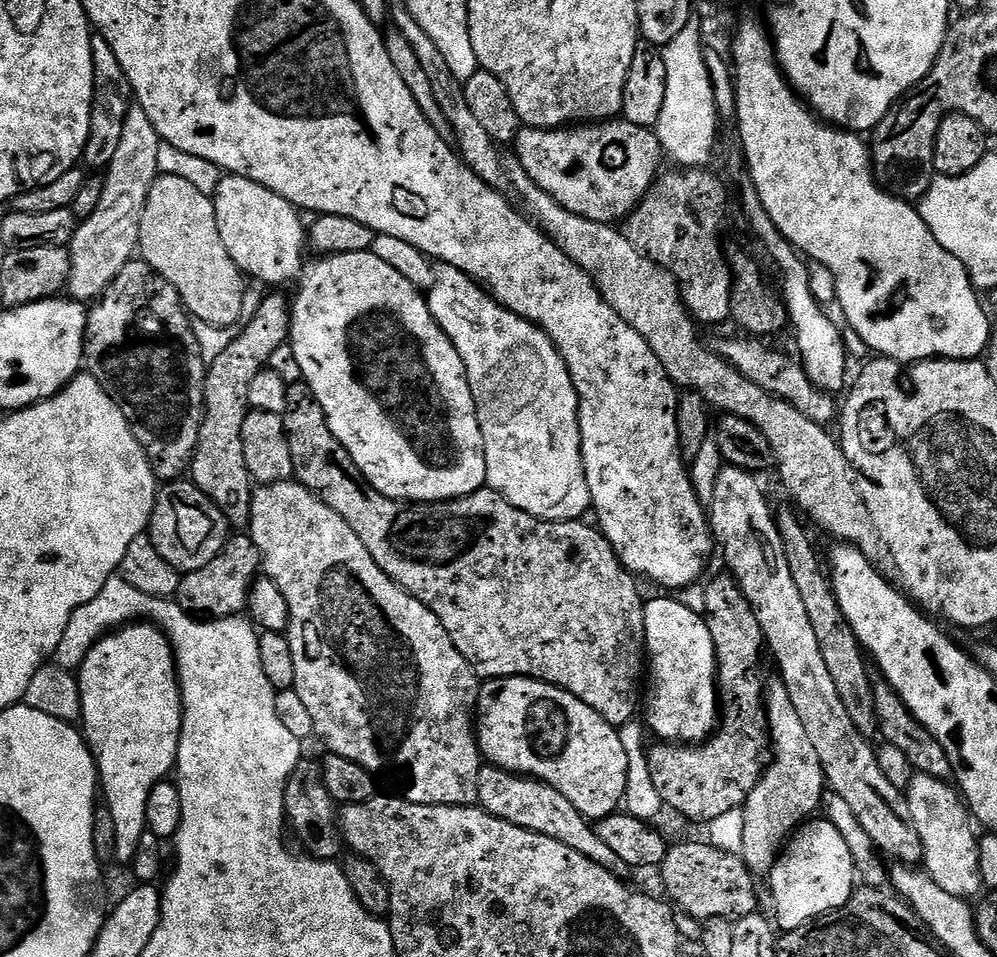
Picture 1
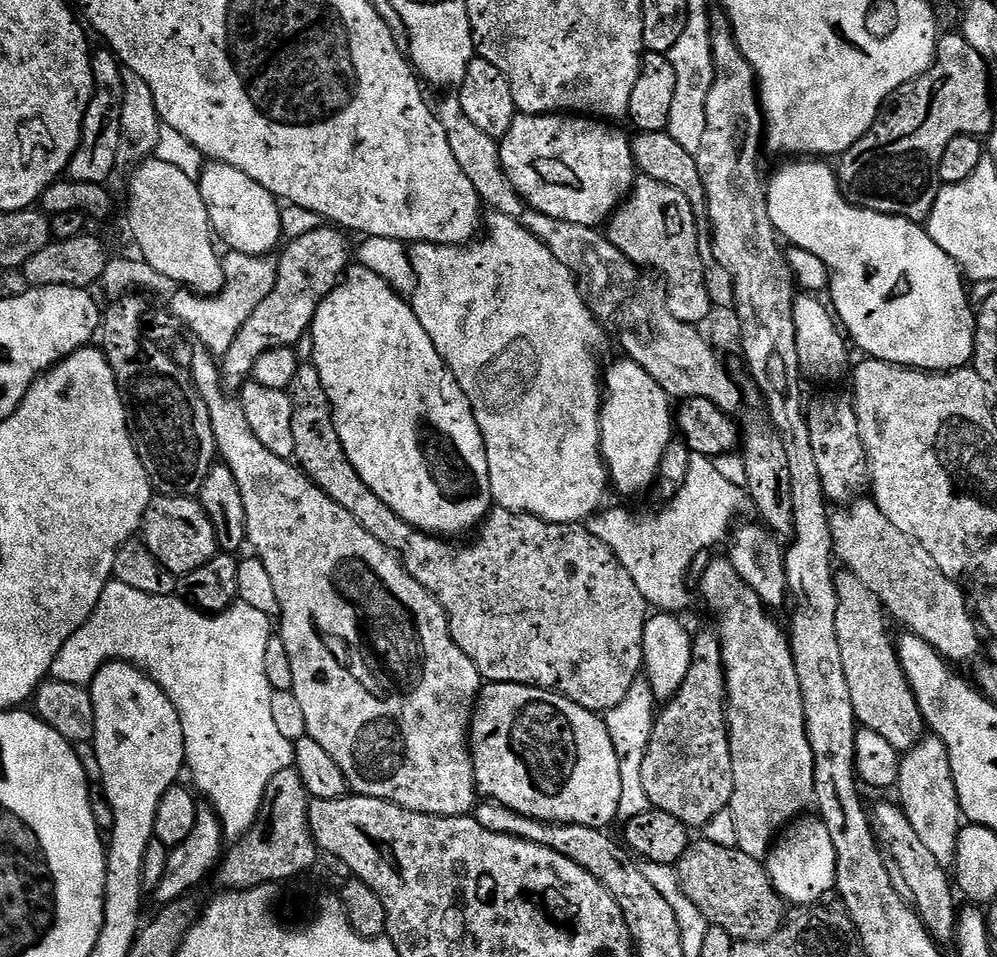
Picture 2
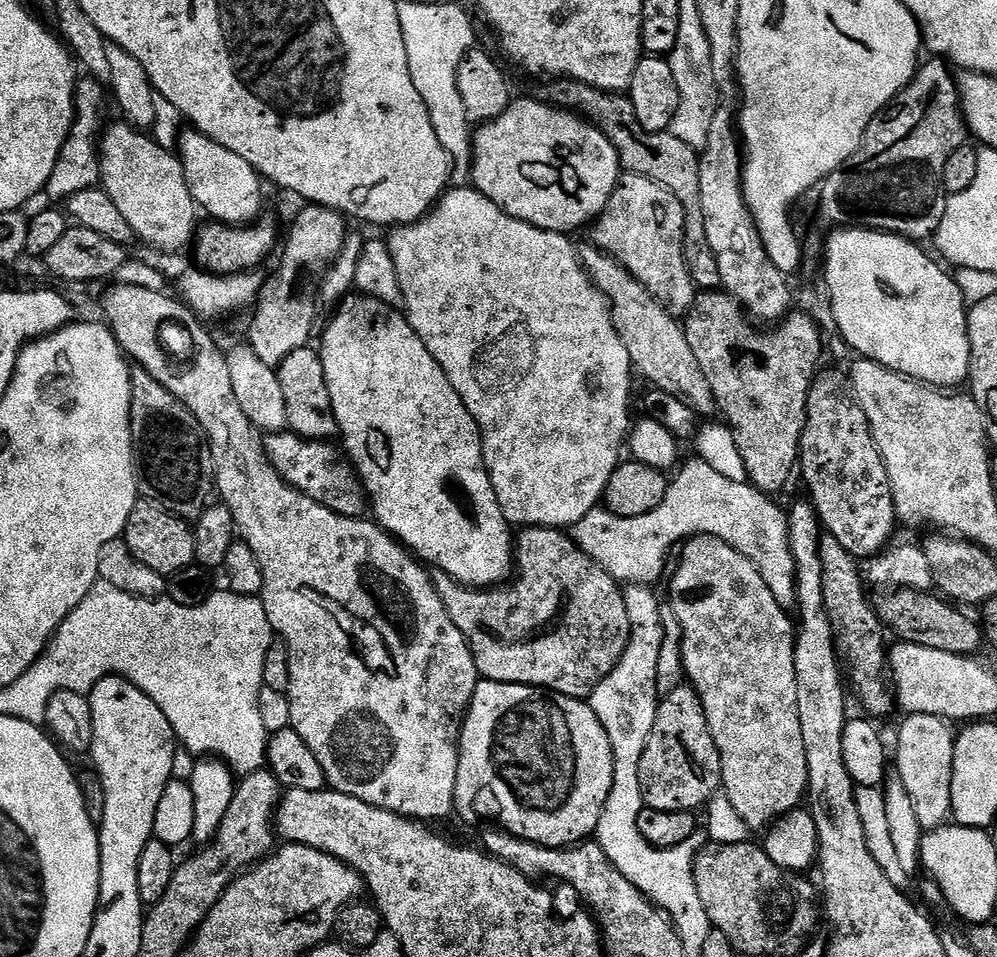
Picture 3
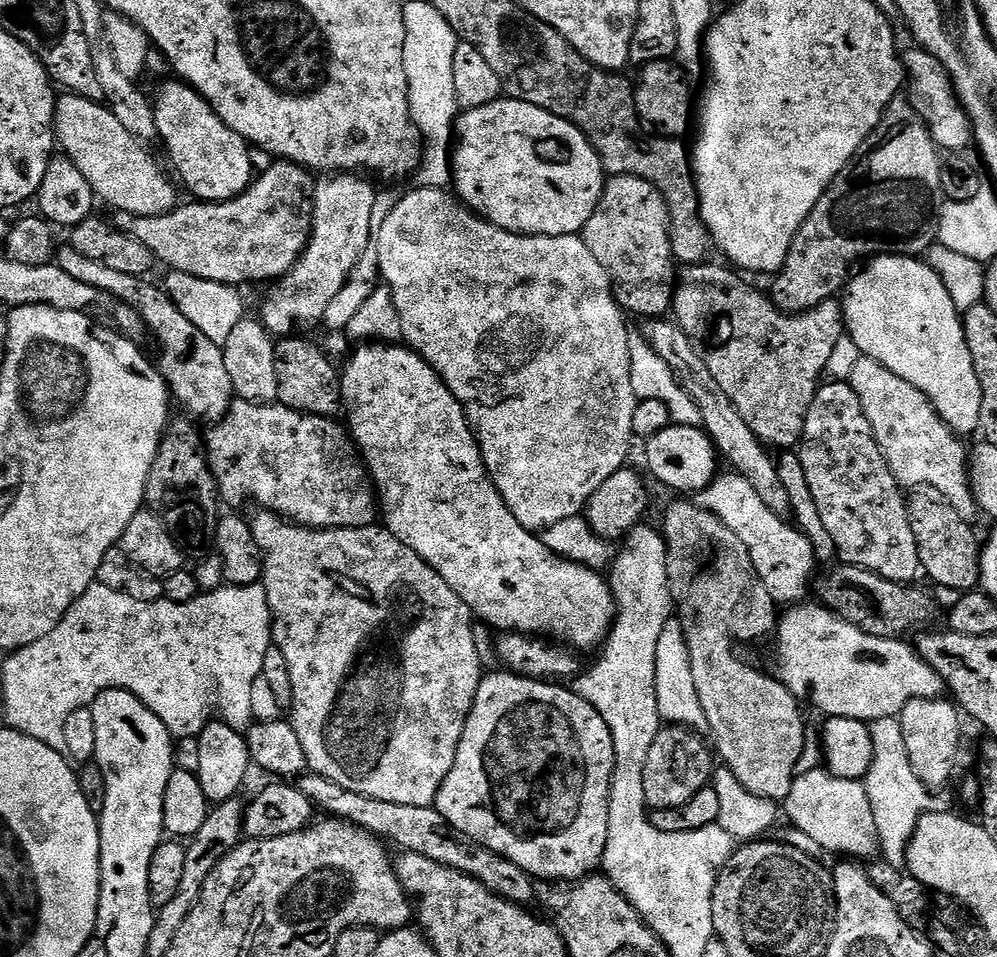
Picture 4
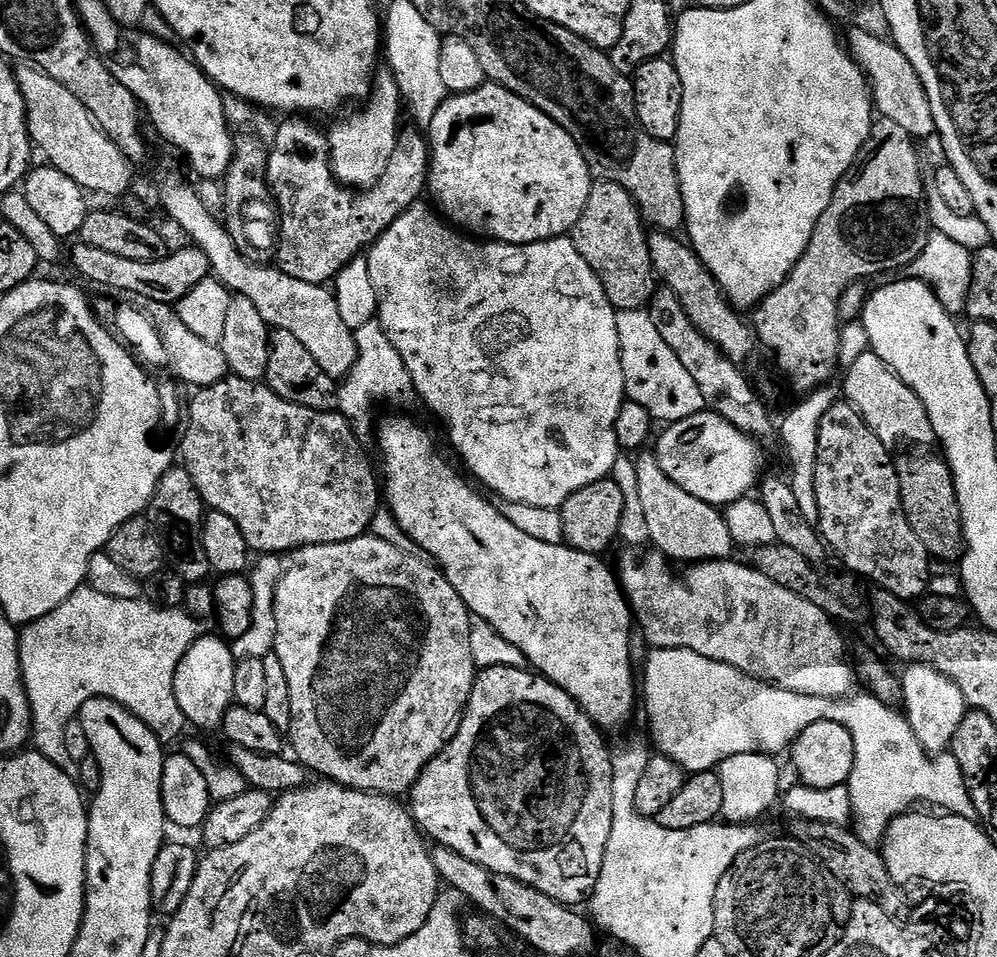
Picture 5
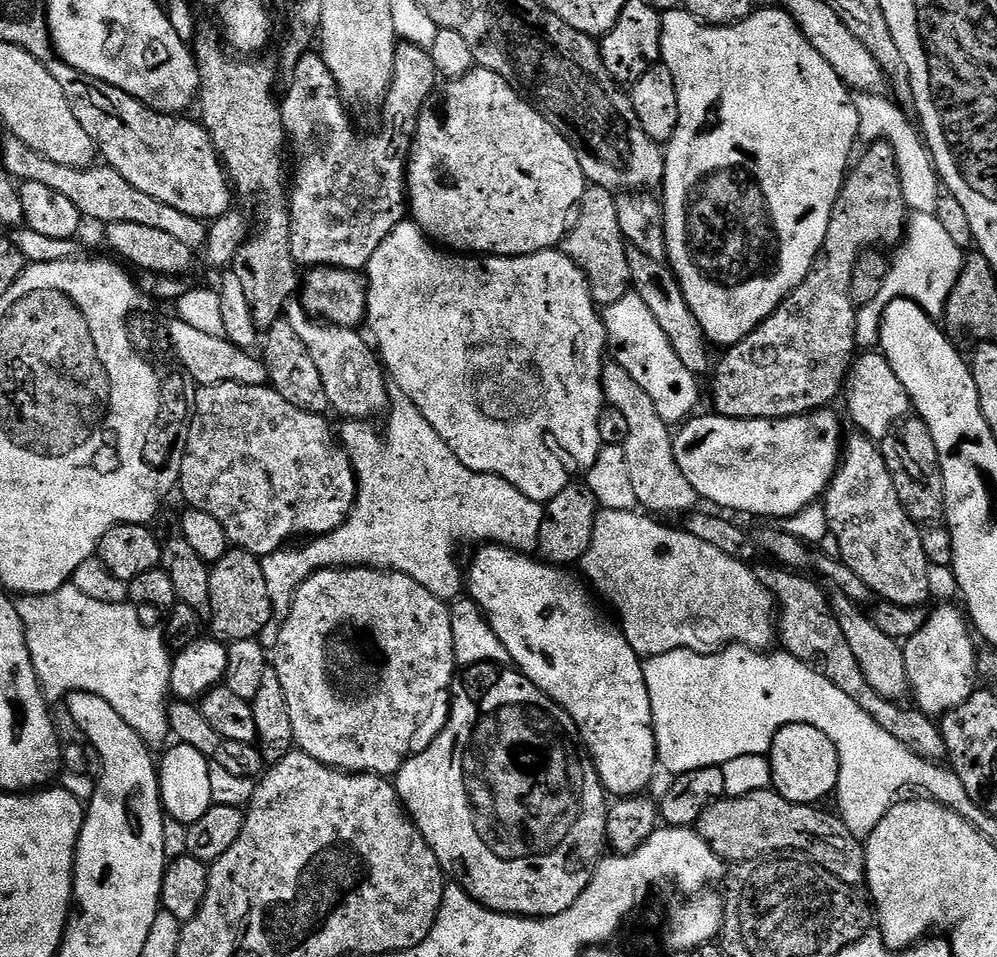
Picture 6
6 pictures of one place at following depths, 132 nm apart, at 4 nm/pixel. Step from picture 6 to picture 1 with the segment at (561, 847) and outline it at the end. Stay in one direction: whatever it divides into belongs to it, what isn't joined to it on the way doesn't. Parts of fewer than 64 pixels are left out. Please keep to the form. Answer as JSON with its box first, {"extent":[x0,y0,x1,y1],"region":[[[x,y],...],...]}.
{"extent":[474,676,628,822],"region":[[[502,676],[499,680],[481,683],[480,701],[476,703],[474,724],[478,729],[481,757],[489,765],[504,768],[507,772],[515,772],[521,776],[549,784],[554,790],[558,790],[558,794],[563,794],[573,804],[574,810],[578,810],[578,814],[585,816],[588,821],[599,822],[605,820],[623,805],[624,795],[626,794],[626,782],[628,781],[628,763],[626,762],[626,749],[622,747],[622,738],[619,731],[613,725],[606,723],[597,712],[590,710],[590,706],[586,706],[586,702],[574,698],[574,694],[570,694],[561,688],[556,688],[552,684],[544,684],[540,680],[531,680],[525,676]]]}

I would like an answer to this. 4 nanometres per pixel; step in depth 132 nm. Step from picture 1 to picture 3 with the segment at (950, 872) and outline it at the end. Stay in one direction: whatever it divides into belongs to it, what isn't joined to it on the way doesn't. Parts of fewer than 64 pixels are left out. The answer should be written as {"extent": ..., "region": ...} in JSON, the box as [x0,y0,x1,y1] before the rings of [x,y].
{"extent":[894,714,956,830],"region":[[[908,714],[903,717],[900,724],[900,733],[896,736],[896,748],[894,752],[894,772],[900,777],[902,786],[914,806],[914,818],[918,818],[921,829],[931,830],[942,828],[949,823],[952,814],[952,775],[954,774],[954,746],[956,736],[951,732],[949,721],[942,716],[930,714]]]}

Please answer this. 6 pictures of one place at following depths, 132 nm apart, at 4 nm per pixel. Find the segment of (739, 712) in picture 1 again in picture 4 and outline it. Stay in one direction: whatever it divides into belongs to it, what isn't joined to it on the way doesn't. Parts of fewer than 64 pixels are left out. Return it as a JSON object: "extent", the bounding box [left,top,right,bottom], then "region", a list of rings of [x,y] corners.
{"extent":[642,726,714,809],"region":[[[684,726],[661,727],[658,738],[650,745],[650,754],[646,754],[646,770],[642,770],[644,802],[649,809],[682,806],[682,802],[690,802],[698,790],[709,787],[714,771],[714,752],[698,736]]]}

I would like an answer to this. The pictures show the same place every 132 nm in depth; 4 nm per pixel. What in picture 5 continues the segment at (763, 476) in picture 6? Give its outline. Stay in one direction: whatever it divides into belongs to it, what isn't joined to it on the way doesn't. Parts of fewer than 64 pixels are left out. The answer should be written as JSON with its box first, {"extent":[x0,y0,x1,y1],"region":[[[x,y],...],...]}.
{"extent":[654,410,761,506],"region":[[[705,410],[684,421],[669,423],[663,430],[654,449],[656,461],[666,470],[666,478],[678,482],[686,494],[702,498],[707,504],[727,506],[745,499],[751,493],[748,491],[757,487],[761,479],[760,445],[742,434],[742,430],[730,426],[717,412]]]}

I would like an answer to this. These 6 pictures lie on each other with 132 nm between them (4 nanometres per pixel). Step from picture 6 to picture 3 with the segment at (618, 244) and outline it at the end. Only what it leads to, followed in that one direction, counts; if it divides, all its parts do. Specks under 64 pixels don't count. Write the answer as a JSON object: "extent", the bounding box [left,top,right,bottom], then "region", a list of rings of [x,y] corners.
{"extent":[591,174,698,318],"region":[[[631,174],[621,175],[616,189],[612,191],[612,197],[608,200],[608,205],[596,217],[591,228],[591,243],[595,247],[613,256],[635,280],[642,282],[642,286],[646,286],[646,290],[665,305],[673,316],[683,318],[688,315],[692,303],[696,301],[698,289],[690,278],[690,270],[686,270],[684,207],[680,205],[678,198],[674,198],[674,194],[670,194],[670,190],[658,186],[658,182],[650,178]]]}

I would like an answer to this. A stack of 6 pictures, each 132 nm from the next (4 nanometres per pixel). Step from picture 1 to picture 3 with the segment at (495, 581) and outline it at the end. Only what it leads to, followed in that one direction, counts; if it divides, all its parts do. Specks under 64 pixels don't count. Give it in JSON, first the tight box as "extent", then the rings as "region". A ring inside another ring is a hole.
{"extent":[276,347,632,701],"region":[[[315,347],[294,350],[276,369],[278,382],[282,382],[282,394],[286,397],[286,418],[288,428],[303,440],[323,440],[332,442],[337,439],[340,427],[330,402],[330,390],[326,382],[326,370],[322,358]],[[521,527],[519,529],[518,535],[514,540],[514,579],[507,586],[497,586],[481,590],[467,584],[460,584],[454,578],[450,578],[450,574],[439,570],[433,571],[431,578],[432,585],[436,587],[437,594],[442,598],[442,602],[454,622],[454,626],[458,626],[458,630],[462,630],[462,634],[472,651],[476,669],[478,669],[481,677],[485,680],[493,680],[494,682],[502,682],[503,684],[521,684],[522,686],[530,686],[531,688],[542,688],[549,692],[557,692],[563,696],[569,696],[575,700],[587,701],[597,686],[612,673],[614,666],[618,666],[618,662],[628,645],[632,625],[630,624],[630,617],[626,612],[626,602],[624,601],[625,589],[621,587],[613,576],[606,574],[606,570],[602,570],[602,566],[598,566],[598,562],[594,562],[594,558],[587,556],[572,541],[572,537],[567,531],[559,528]]]}

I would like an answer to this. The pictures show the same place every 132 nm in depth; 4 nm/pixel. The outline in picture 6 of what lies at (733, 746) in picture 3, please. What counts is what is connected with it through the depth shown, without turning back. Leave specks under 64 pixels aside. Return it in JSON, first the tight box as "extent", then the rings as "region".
{"extent":[603,363,698,518],"region":[[[605,363],[603,382],[605,401],[622,412],[629,426],[629,436],[623,447],[639,507],[645,513],[655,514],[660,518],[676,516],[679,512],[691,513],[697,507],[698,497],[694,486],[686,482],[686,474],[682,474],[676,461],[673,429],[659,417],[654,402],[650,400],[650,395],[634,382],[620,364]]]}

